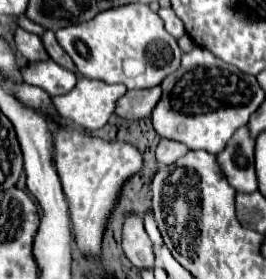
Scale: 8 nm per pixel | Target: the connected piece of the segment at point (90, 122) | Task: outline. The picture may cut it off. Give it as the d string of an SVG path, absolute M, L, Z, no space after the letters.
M79 77L69 93L51 97L51 101L63 119L81 125L83 129L101 129L113 115L115 103L125 91L125 85L109 85L99 79Z

